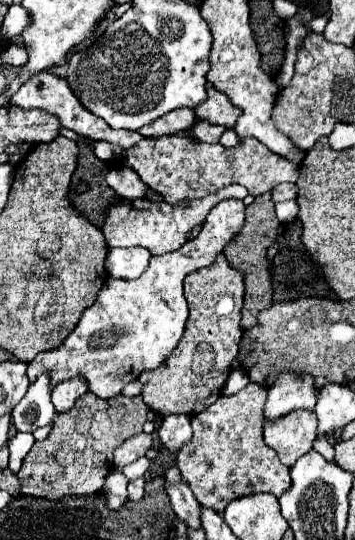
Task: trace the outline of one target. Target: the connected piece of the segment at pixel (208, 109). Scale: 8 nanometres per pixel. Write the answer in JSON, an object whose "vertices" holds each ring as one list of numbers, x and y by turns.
{"vertices":[[209,85,207,87,207,101,203,105,199,105,197,115,209,123,233,129,237,123,237,117,241,115,241,109,235,107,225,93,221,93]]}

